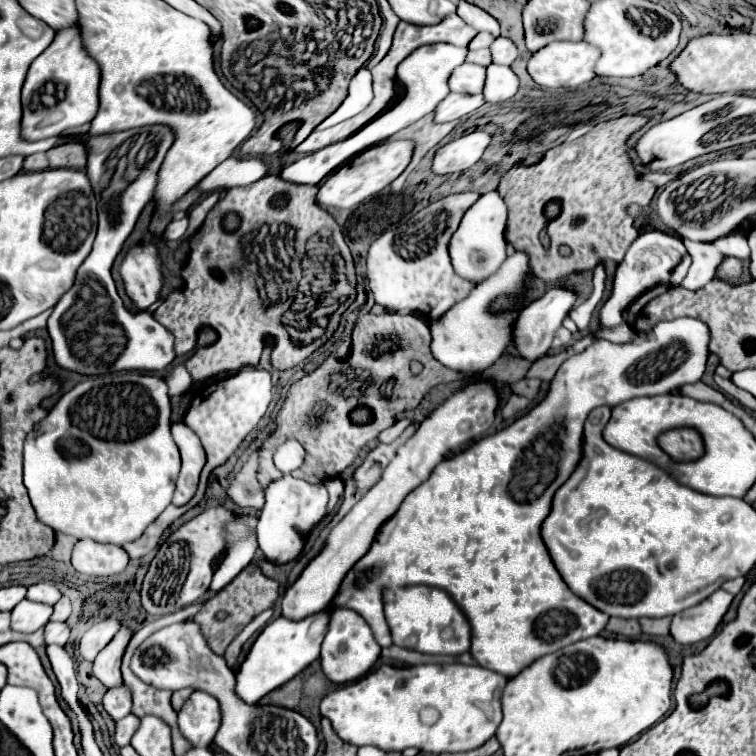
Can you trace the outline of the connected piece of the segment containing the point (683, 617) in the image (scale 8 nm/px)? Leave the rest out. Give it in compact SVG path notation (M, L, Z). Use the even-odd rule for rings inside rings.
M716 590L708 598L704 598L700 604L682 610L672 618L670 634L678 644L694 644L700 640L710 638L716 632L716 626L720 624L722 616L726 614L732 594L726 590Z

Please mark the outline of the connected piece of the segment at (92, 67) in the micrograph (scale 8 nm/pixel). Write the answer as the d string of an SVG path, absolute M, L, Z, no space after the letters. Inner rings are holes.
M78 26L56 32L54 42L30 64L26 82L22 86L22 122L20 136L24 140L44 140L60 136L68 128L76 128L92 122L98 112L98 86L100 68L82 50L78 40ZM38 96L62 96L56 104L38 108Z

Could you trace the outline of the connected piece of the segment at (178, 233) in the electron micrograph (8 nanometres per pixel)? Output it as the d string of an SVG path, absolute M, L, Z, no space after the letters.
M171 219L162 231L162 237L167 240L179 240L182 238L189 226L188 219L175 220Z

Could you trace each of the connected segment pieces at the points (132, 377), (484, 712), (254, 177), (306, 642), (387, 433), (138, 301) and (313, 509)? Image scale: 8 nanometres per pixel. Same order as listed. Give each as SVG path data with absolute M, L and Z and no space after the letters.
M114 372L114 374L100 374L90 376L84 382L78 382L72 390L62 394L58 402L50 408L48 416L40 422L38 428L30 430L24 440L24 486L30 494L32 506L36 510L36 516L40 522L50 526L56 532L64 532L76 538L90 538L96 542L108 542L108 544L126 544L136 540L144 534L144 530L160 516L160 512L172 502L172 494L176 490L176 478L180 472L180 454L170 434L170 396L168 386L162 378L142 372Z
M380 664L378 668L374 668L372 672L368 672L364 678L356 680L356 682L350 682L350 684L344 684L332 692L328 692L320 704L320 712L322 716L330 718L336 734L350 742L350 744L356 744L356 746L376 746L380 750L394 750L394 752L402 752L406 748L418 748L422 752L428 752L428 754L442 754L442 752L468 752L468 750L474 750L474 748L480 748L482 744L486 744L498 730L498 724L502 722L502 704L500 704L500 698L502 698L502 690L506 686L508 678L498 674L498 672L492 672L492 670L486 670L482 666L466 666L466 664L418 664L418 666L392 666L392 664Z
M228 158L208 176L204 176L204 194L214 190L228 190L238 186L248 186L265 177L268 173L267 163L258 158Z
M326 610L300 622L292 622L286 618L272 620L260 632L246 660L240 664L240 670L236 672L236 694L240 696L240 700L244 700L246 704L258 704L266 694L290 682L304 668L308 668L320 656L320 644L326 634L326 624L328 624Z
M404 418L404 420L398 420L394 426L390 426L390 428L386 428L380 436L378 436L378 440L380 442L384 442L384 444L388 444L388 442L394 442L408 426L412 424L412 420L408 420L408 418Z
M146 244L132 248L120 266L120 274L126 284L128 296L140 310L146 310L158 300L158 294L162 290L158 246Z
M284 476L266 488L266 504L258 516L258 546L266 560L288 564L302 554L304 540L310 530L326 516L328 492L324 484L308 484L292 476Z

